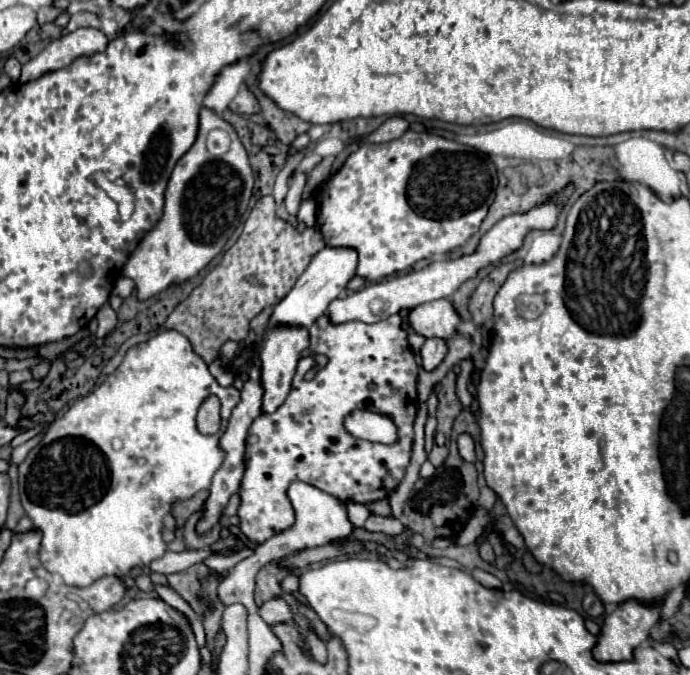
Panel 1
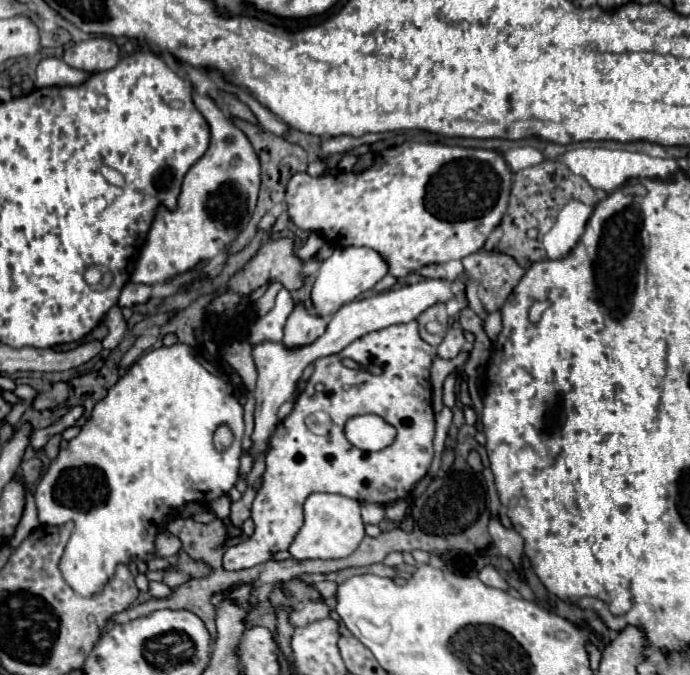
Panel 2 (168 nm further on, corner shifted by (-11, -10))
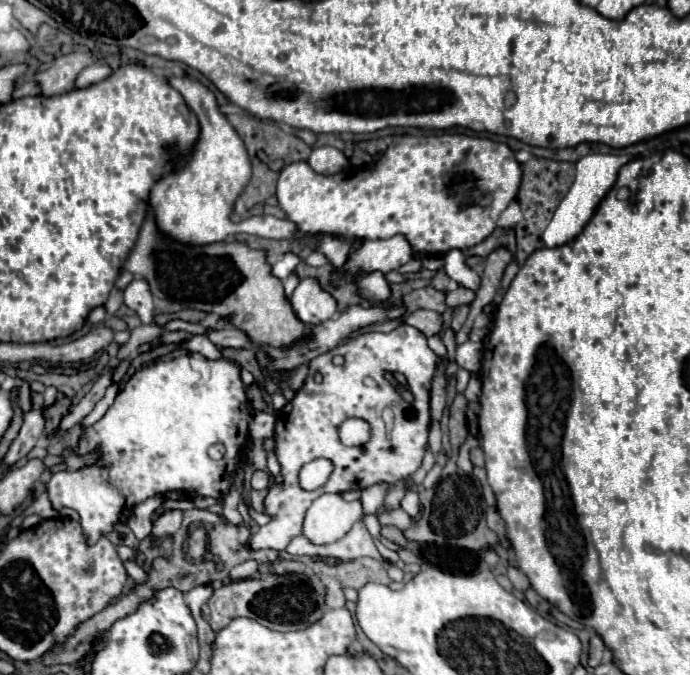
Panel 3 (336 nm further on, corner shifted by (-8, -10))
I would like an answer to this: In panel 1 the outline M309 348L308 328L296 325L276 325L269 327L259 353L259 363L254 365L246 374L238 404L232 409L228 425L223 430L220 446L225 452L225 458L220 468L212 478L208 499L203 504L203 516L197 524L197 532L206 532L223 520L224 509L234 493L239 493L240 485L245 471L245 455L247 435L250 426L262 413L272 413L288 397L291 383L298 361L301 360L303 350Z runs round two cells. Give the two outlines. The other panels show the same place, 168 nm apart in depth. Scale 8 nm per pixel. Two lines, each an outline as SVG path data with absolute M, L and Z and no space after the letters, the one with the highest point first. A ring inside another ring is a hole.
M276 325L267 329L258 363L261 367L261 384L264 388L263 413L274 412L288 397L298 361L301 360L301 354L306 348L309 348L308 328L296 325Z
M254 365L246 374L243 387L241 388L241 395L238 404L232 409L232 414L229 418L228 425L223 430L223 435L220 438L220 446L225 452L225 458L220 468L212 478L212 485L209 489L208 499L203 504L203 516L197 524L197 532L206 532L217 524L218 521L223 520L224 509L230 501L230 497L234 493L239 493L240 485L245 471L245 455L247 446L247 435L250 426L257 418L261 416L262 400L264 395L264 388L261 384L261 367Z

